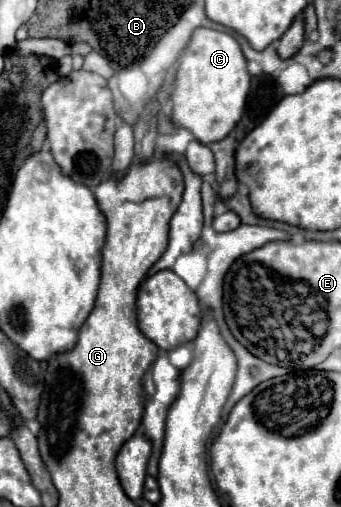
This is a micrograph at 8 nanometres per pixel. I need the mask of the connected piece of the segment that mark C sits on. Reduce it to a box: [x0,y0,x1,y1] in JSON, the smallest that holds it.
[172,28,250,144]

